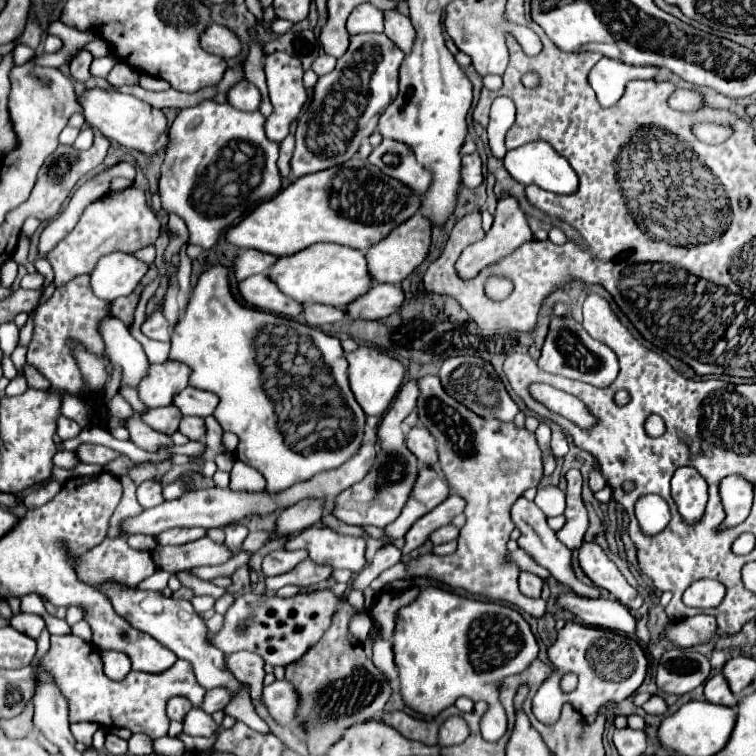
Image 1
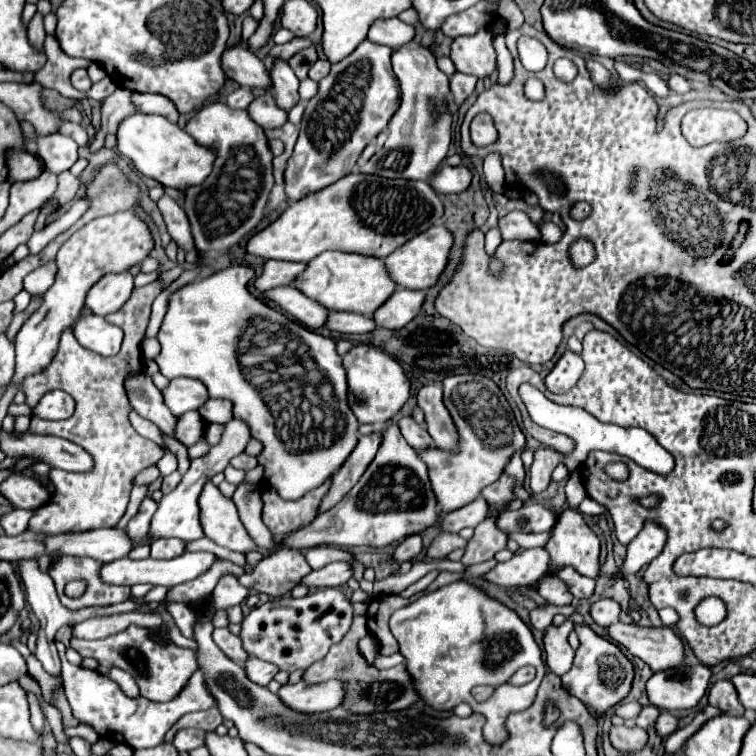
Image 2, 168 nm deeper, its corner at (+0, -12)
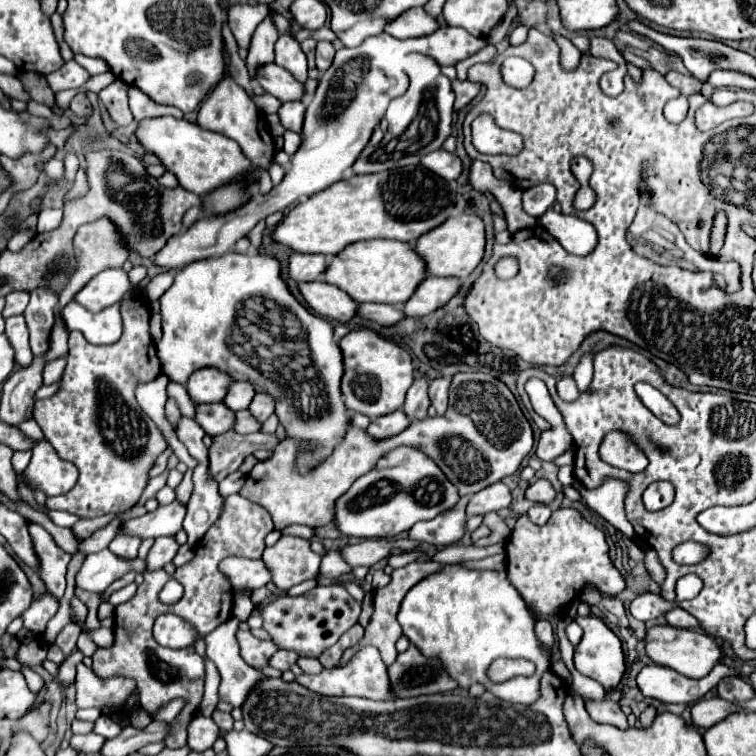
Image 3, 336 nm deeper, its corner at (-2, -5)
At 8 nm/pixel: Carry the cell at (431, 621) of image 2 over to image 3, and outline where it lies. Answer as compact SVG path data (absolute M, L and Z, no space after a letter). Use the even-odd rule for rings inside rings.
M445 565L441 571L427 575L423 581L419 581L419 585L411 587L411 593L405 595L399 609L399 625L403 629L403 635L419 651L427 653L427 657L439 657L443 665L447 665L447 671L451 673L451 677L459 681L459 687L467 689L479 681L487 687L487 691L495 693L499 699L509 703L523 703L523 705L529 705L531 701L535 701L535 697L539 697L539 677L549 669L547 653L539 649L533 631L535 621L525 601L507 581L505 571L465 569L463 565ZM497 657L525 657L537 665L537 671L533 677L517 677L503 683L493 683L487 677L487 669Z

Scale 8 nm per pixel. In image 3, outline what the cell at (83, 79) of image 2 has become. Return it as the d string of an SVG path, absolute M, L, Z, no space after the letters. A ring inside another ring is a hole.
M67 61L61 69L57 69L51 75L47 75L45 79L47 79L51 91L59 93L63 89L77 89L77 87L81 87L89 79L89 73L79 63Z

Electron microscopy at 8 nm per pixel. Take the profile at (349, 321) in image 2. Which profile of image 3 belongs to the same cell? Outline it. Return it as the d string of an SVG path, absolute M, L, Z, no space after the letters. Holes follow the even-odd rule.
M361 303L359 305L359 315L373 319L379 325L395 325L407 315L403 313L401 307L395 305L381 305L381 303Z

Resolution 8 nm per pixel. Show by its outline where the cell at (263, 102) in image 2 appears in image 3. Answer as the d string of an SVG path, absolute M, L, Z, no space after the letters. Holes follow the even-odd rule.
M301 101L283 103L281 109L279 109L279 117L281 117L281 125L285 129L301 133L301 129L303 129L303 117L305 117L305 103L301 103Z

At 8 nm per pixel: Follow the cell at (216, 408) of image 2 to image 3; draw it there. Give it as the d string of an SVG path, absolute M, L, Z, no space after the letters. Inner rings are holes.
M235 381L225 397L225 405L231 409L231 411L239 411L239 409L247 409L249 403L253 401L255 397L255 387L247 381Z

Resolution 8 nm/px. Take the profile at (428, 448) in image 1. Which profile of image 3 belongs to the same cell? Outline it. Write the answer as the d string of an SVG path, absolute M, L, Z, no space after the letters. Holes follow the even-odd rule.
M417 373L411 389L407 391L407 399L405 399L405 405L403 405L403 411L411 419L423 419L423 417L427 417L427 407L429 407L427 387L429 387L427 377L421 375L421 373Z

